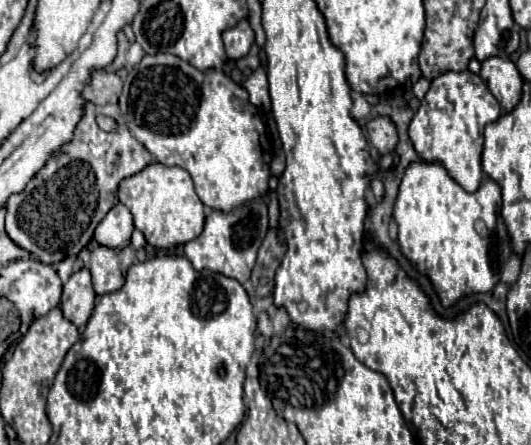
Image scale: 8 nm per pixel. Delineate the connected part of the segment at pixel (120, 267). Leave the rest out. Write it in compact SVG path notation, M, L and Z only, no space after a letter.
M97 246L97 248L91 252L89 264L85 266L85 268L91 272L95 294L97 294L97 296L103 296L103 294L121 290L123 284L125 284L125 278L127 278L127 270L129 270L133 264L135 264L135 252L133 252L131 246L125 246L121 252L113 252L111 248Z

